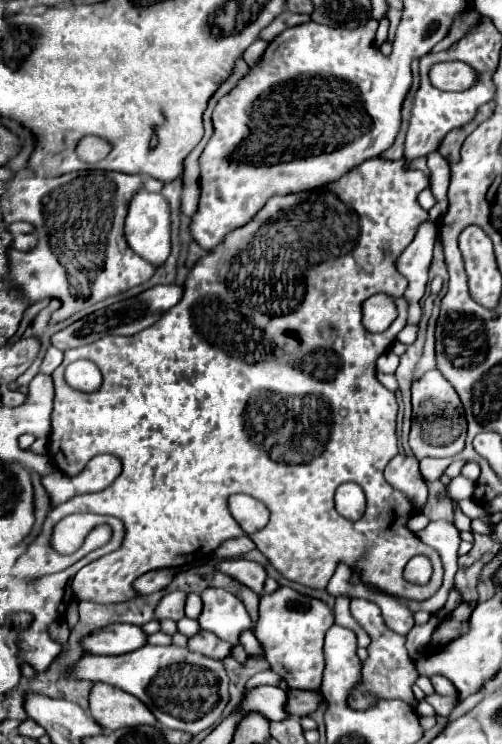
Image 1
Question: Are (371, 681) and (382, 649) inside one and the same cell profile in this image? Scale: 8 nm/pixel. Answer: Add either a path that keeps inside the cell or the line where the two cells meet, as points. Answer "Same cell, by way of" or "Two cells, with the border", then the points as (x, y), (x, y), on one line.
Same cell, by way of (373, 664)

